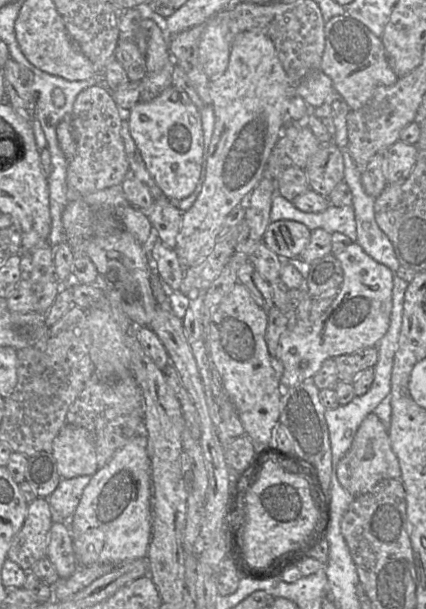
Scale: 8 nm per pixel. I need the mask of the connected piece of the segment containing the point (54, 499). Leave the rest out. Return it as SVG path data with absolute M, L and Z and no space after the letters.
M88 475L61 479L55 491L46 498L54 522L66 521L69 525L71 524L83 491L90 480L91 476Z

